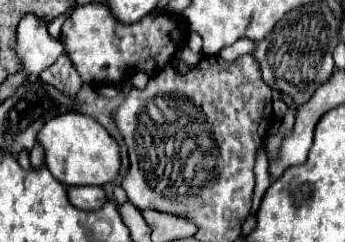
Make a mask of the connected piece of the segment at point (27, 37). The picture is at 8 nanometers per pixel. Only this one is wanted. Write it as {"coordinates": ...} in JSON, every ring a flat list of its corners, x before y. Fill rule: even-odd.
{"coordinates":[[24,16,18,24,18,46,16,52,22,60,22,70,38,78,60,54,64,54,64,44,60,36,50,36,46,20,38,16]]}

